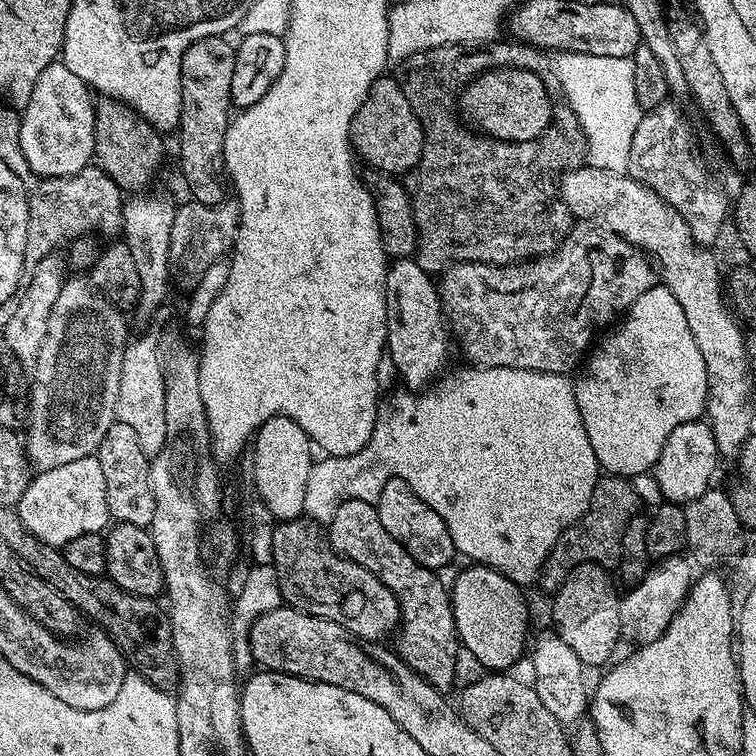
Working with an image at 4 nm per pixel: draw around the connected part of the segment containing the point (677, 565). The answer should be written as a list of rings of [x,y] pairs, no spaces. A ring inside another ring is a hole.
[[[677,554],[659,559],[651,565],[643,580],[631,587],[621,597],[619,606],[620,633],[626,639],[634,641],[635,645],[649,644],[669,628],[670,622],[680,612],[688,592],[694,583],[693,565],[683,555]]]

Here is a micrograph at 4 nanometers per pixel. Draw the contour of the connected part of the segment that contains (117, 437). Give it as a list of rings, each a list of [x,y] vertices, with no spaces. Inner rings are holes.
[[[113,422],[95,456],[101,463],[106,482],[106,504],[109,506],[111,519],[118,524],[148,528],[154,518],[152,470],[150,458],[138,443],[134,429],[125,424]]]

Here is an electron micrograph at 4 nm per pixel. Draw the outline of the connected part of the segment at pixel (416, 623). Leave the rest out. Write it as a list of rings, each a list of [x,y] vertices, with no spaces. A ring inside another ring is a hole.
[[[343,500],[338,506],[338,510],[334,510],[334,518],[332,521],[326,525],[326,539],[339,556],[344,556],[347,560],[353,560],[354,563],[360,564],[366,570],[370,570],[370,574],[374,574],[374,578],[378,578],[378,582],[382,582],[395,594],[396,602],[400,607],[400,622],[398,625],[400,637],[396,640],[396,648],[400,651],[399,659],[407,664],[416,675],[422,677],[427,684],[433,684],[439,692],[447,693],[449,691],[448,687],[456,680],[456,655],[461,655],[462,648],[458,643],[458,637],[456,635],[456,623],[454,622],[454,614],[452,613],[452,598],[446,584],[443,584],[436,577],[439,575],[433,569],[422,566],[414,558],[410,558],[410,554],[406,554],[406,550],[402,550],[402,546],[398,542],[394,542],[394,538],[390,538],[390,534],[386,534],[386,526],[382,526],[382,518],[378,518],[378,510],[376,509],[375,503],[371,500]]]

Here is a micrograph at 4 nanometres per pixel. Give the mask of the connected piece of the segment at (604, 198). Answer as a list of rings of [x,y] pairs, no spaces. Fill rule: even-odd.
[[[583,166],[565,171],[558,180],[558,195],[560,202],[568,207],[573,217],[584,222],[595,222],[599,227],[616,233],[626,242],[630,242],[641,252],[647,254],[658,265],[659,275],[662,277],[663,287],[668,288],[678,302],[682,302],[682,312],[686,314],[686,322],[690,325],[690,334],[694,334],[694,342],[698,342],[698,350],[702,354],[702,362],[706,362],[708,375],[708,402],[706,405],[706,420],[711,425],[714,442],[721,457],[739,457],[740,448],[746,438],[753,431],[752,408],[748,405],[748,395],[752,392],[752,384],[748,381],[748,348],[744,345],[744,336],[736,325],[734,317],[728,313],[724,305],[725,291],[722,289],[722,274],[716,266],[716,260],[711,256],[709,249],[696,244],[691,236],[690,228],[670,205],[665,197],[639,184],[627,174],[611,173]]]

